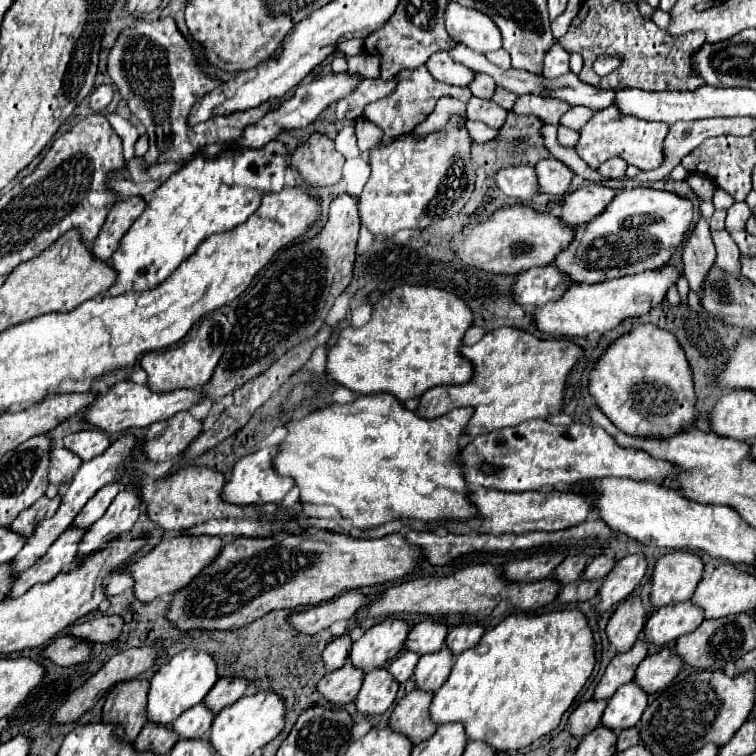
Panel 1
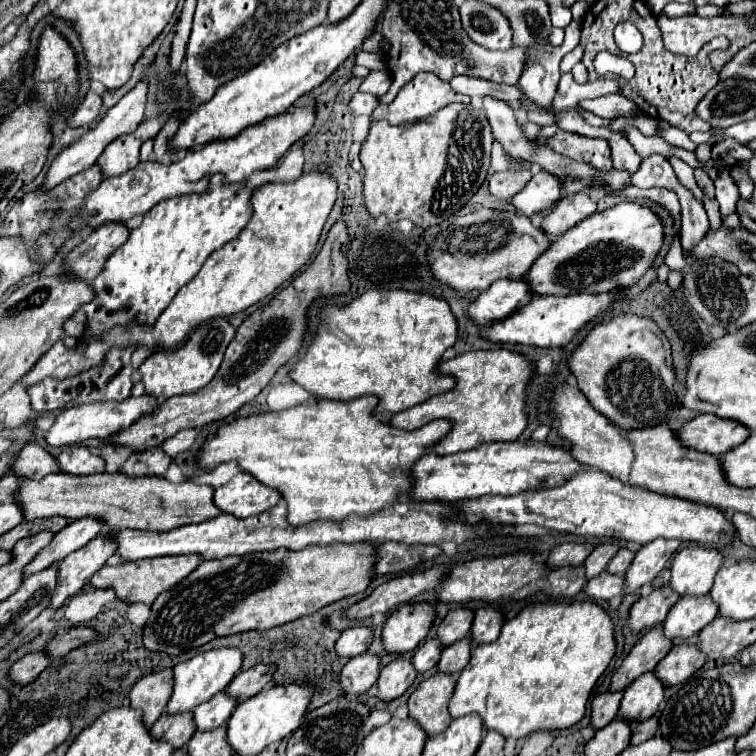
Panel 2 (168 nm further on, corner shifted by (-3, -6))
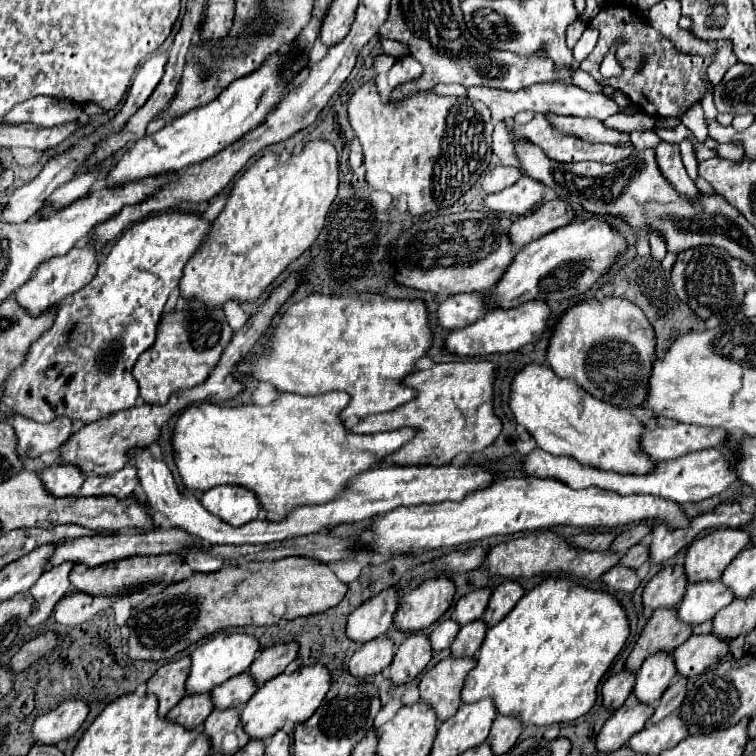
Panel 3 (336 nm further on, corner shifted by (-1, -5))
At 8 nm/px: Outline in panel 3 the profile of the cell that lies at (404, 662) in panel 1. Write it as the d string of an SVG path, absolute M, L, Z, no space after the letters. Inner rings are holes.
M443 619L431 633L429 633L429 643L431 643L431 651L439 653L443 649L447 649L451 645L451 641L455 639L455 635L459 633L459 627L455 625L453 619Z

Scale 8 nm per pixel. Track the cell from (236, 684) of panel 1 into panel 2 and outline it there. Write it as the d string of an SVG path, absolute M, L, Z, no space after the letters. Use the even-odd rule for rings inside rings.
M257 664L249 670L241 670L233 682L227 688L227 694L231 694L233 698L245 702L247 698L255 696L257 692L261 692L265 686L271 684L273 674L275 674L277 666L273 664Z

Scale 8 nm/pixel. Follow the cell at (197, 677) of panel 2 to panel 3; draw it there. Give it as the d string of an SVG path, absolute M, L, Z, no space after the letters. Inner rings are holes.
M241 633L213 635L205 643L201 643L191 655L191 671L185 681L187 695L209 693L215 685L221 685L223 681L245 673L249 669L249 665L253 663L257 649L259 649L259 643L251 635L241 635Z

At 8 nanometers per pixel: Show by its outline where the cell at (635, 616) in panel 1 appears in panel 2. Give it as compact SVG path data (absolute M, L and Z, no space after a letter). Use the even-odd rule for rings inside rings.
M667 584L657 590L653 590L649 596L639 598L629 614L629 626L633 632L639 632L643 628L655 626L657 622L663 622L669 608L679 600L681 596Z

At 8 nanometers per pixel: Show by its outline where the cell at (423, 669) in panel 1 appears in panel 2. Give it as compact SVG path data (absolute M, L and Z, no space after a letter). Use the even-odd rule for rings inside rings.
M467 636L467 638L463 638L443 650L441 660L439 660L439 672L457 674L467 666L469 658L471 658L471 642Z

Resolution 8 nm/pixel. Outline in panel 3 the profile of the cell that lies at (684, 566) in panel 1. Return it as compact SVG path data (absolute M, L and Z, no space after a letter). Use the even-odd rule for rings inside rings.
M715 529L707 537L693 541L685 555L687 583L717 581L747 543L749 535L741 529Z

